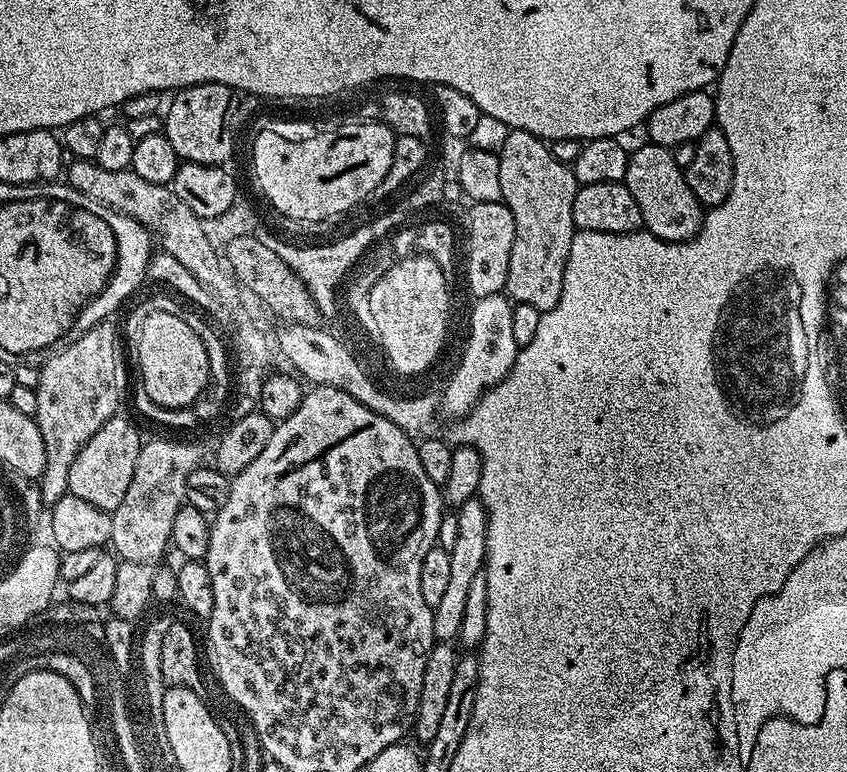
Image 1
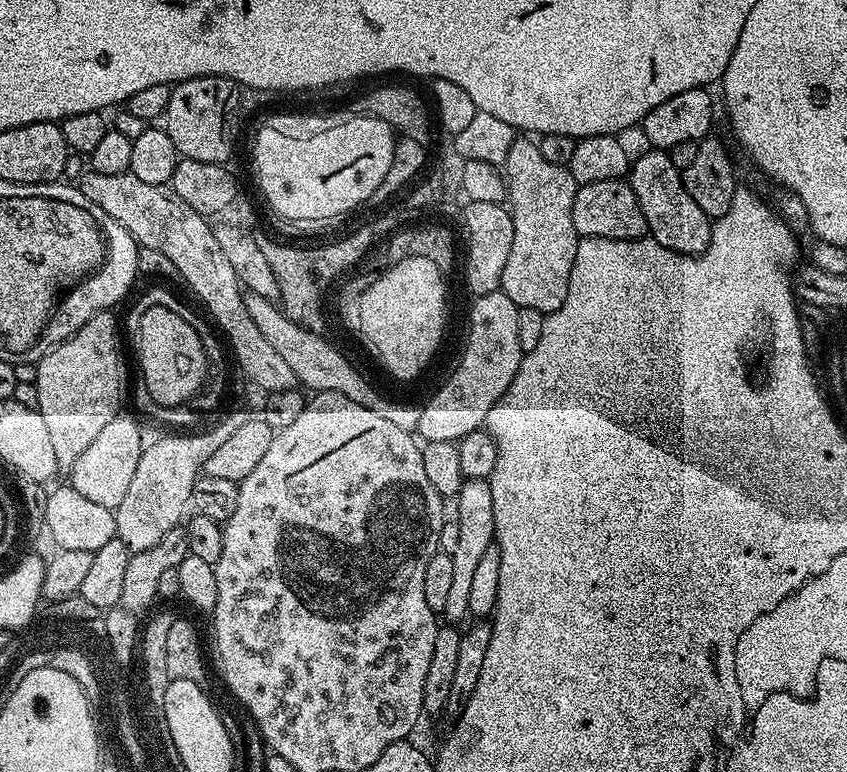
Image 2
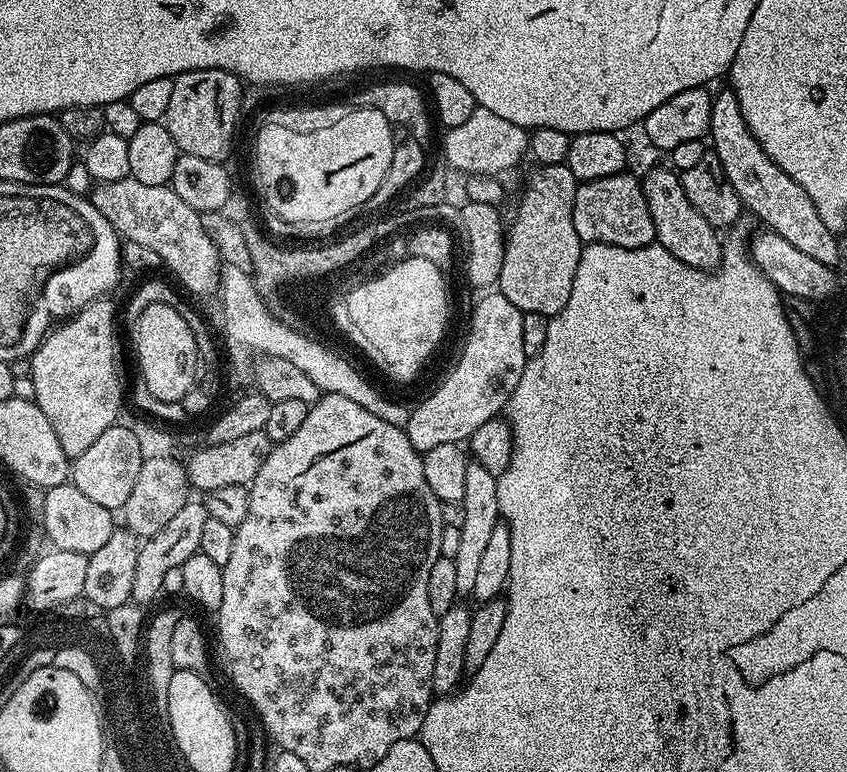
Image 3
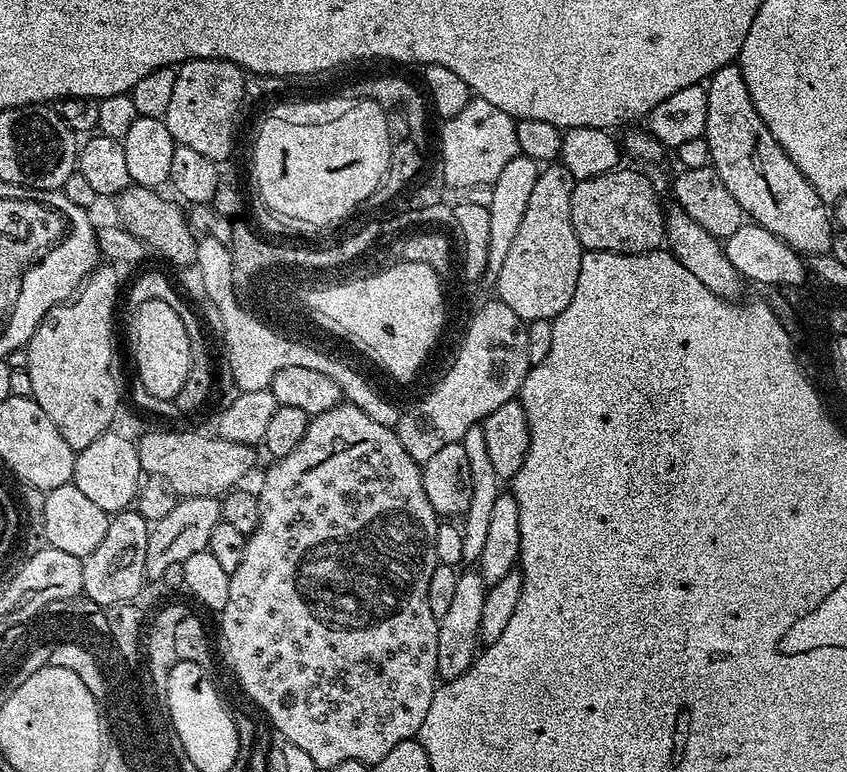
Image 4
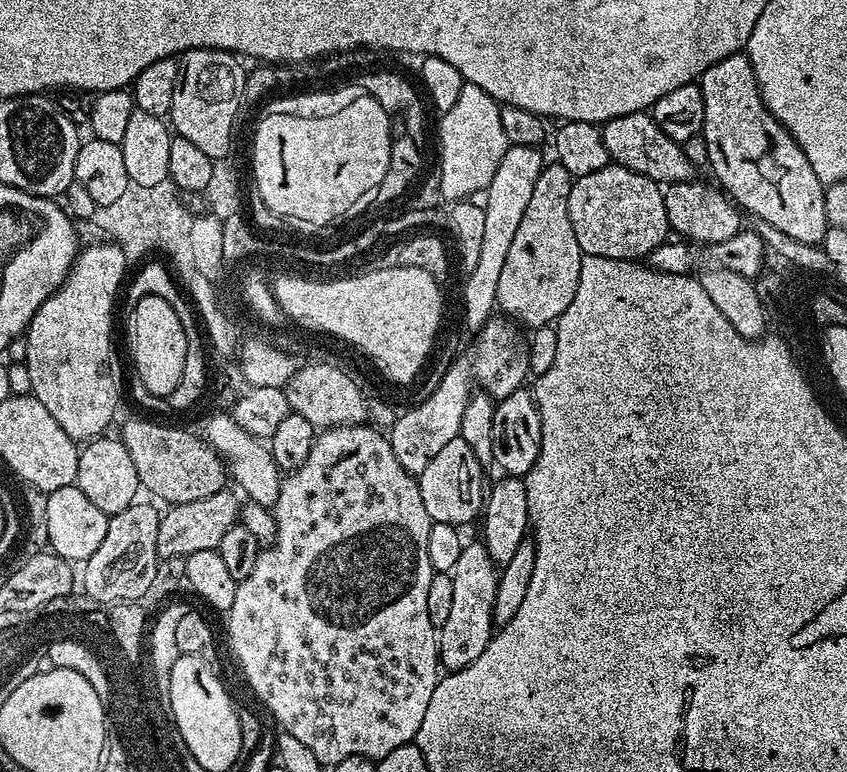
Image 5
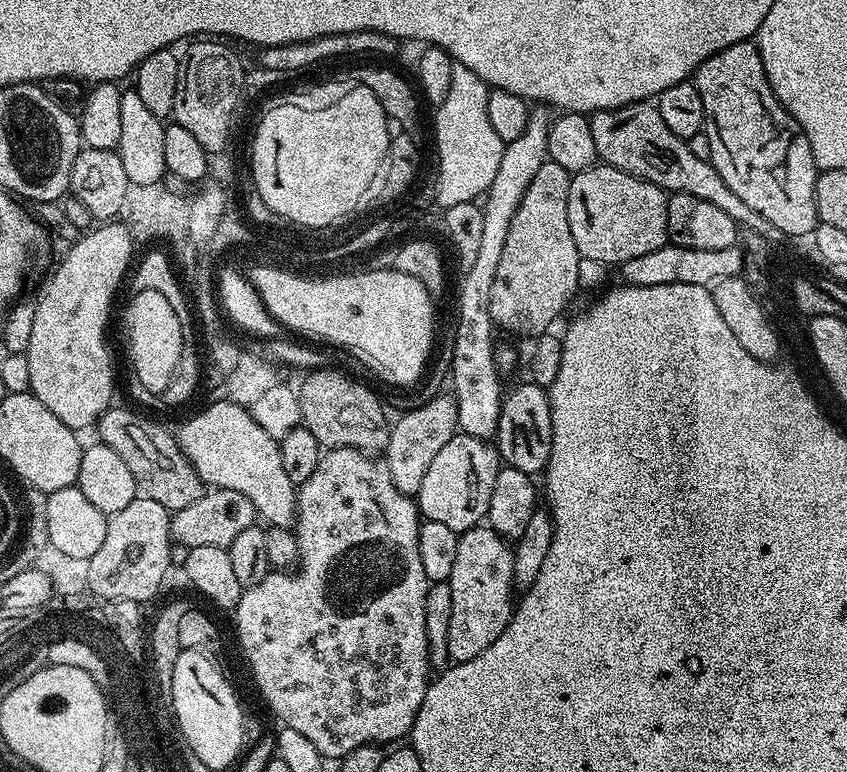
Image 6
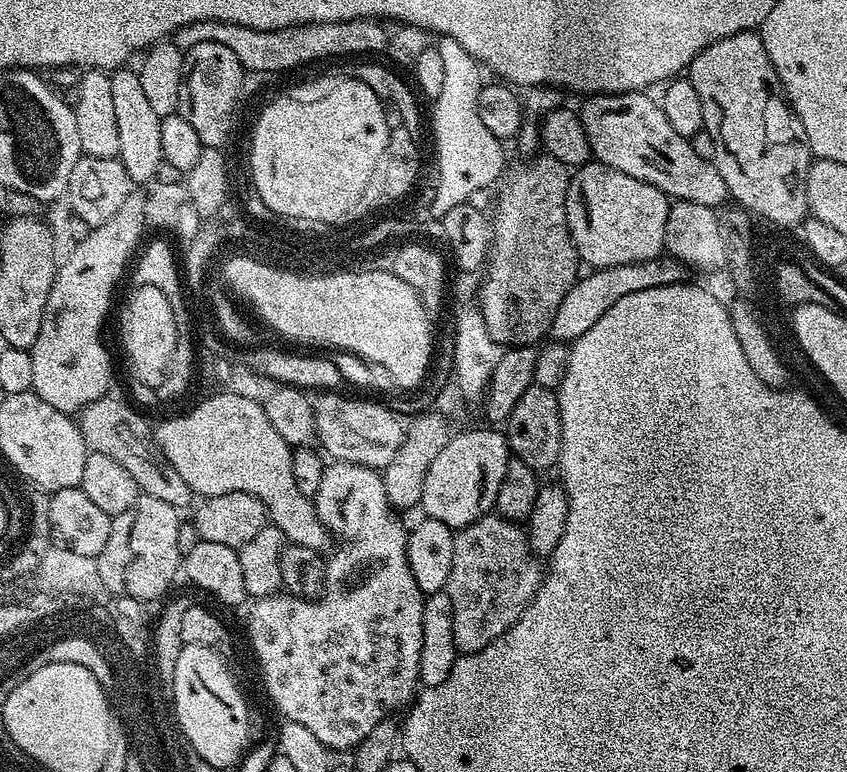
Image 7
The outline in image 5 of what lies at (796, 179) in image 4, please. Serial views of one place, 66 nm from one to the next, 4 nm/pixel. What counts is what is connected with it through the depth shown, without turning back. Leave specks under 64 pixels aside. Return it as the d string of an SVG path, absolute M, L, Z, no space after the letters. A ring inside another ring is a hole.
M743 51L714 62L699 81L704 99L704 131L708 164L719 187L745 213L770 222L797 242L823 245L828 229L825 184L802 154L798 142L762 102L754 70Z

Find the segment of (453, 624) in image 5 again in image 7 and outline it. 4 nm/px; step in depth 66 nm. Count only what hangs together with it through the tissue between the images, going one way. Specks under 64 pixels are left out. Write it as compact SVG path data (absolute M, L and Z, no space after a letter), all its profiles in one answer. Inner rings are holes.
M489 514L459 529L454 535L454 562L446 589L453 607L457 653L482 650L510 630L534 598L541 579L541 561L530 550L528 533L519 523Z

